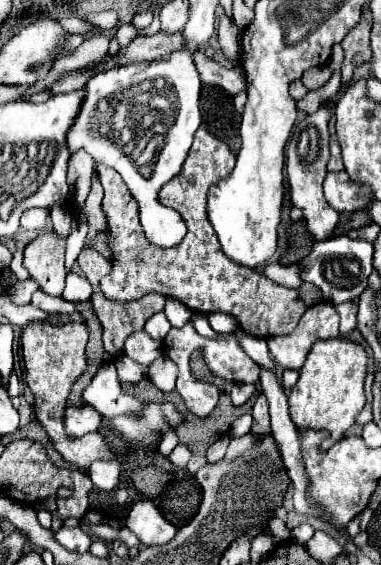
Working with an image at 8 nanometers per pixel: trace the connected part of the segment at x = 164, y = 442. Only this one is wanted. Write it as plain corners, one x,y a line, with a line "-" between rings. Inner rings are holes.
172,433
172,435
166,435
166,439
162,439
160,441
160,445
158,445
158,451
164,455
164,457
168,457
170,455
170,451
172,451
179,444
179,438
176,437
176,433

